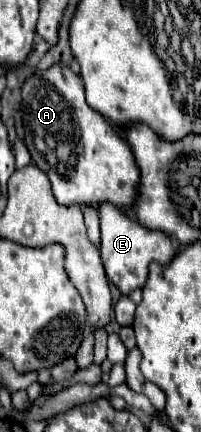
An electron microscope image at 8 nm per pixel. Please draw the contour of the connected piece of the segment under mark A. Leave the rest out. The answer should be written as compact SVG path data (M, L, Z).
M53 63L43 75L35 73L23 83L21 99L25 145L33 163L47 173L61 205L99 205L103 201L121 209L131 205L139 183L135 157L119 131L87 105L85 87L77 73L63 63Z

